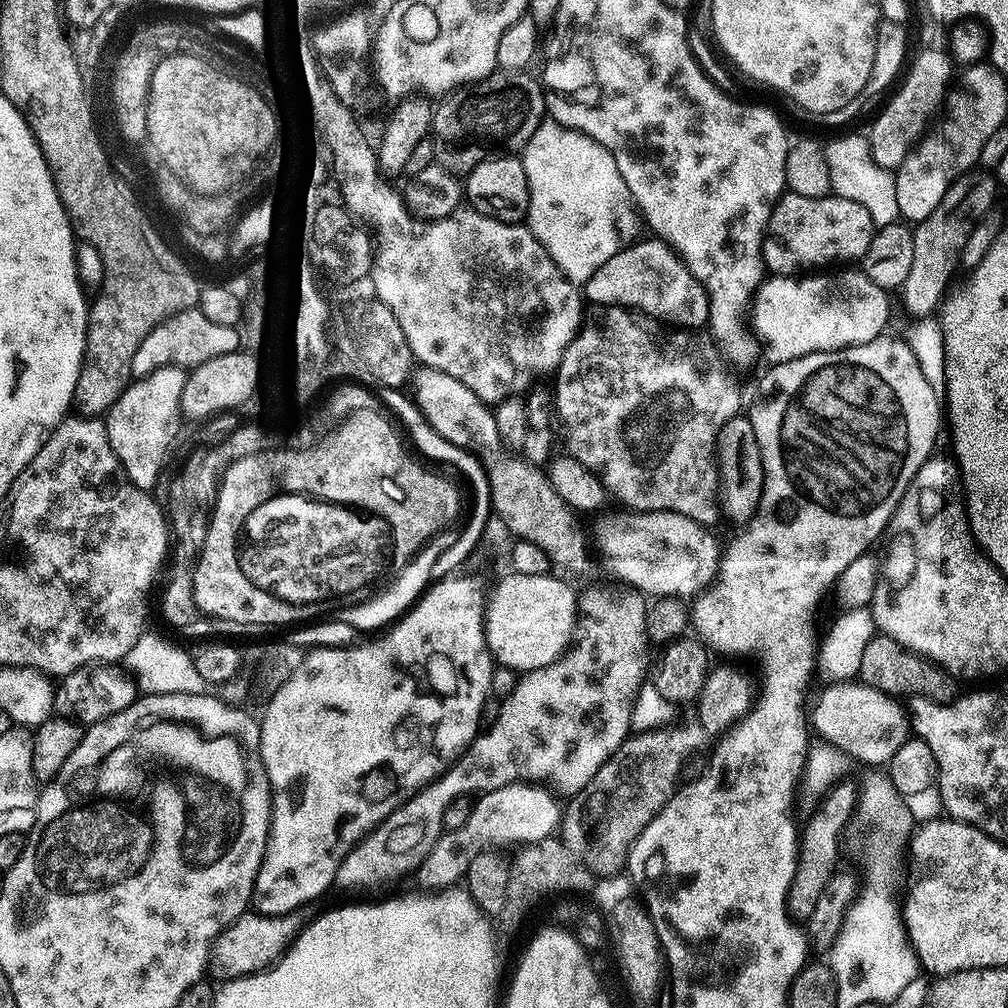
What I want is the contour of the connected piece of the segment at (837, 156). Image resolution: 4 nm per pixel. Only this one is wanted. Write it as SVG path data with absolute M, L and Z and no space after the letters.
M867 135L840 136L837 140L827 141L824 149L826 162L829 163L831 191L842 198L850 198L866 210L877 228L890 226L901 219L898 198L896 197L896 178L889 169L872 159L872 149Z

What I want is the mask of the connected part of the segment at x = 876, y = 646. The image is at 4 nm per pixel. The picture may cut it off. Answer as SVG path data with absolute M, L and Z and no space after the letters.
M883 634L872 636L870 642L866 642L866 650L862 650L862 666L858 680L874 690L882 690L887 696L908 696L907 698L932 700L936 704L950 704L958 695L958 681L955 676Z

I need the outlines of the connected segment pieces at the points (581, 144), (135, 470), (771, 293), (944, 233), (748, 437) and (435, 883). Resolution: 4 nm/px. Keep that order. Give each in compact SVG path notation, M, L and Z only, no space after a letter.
M541 124L536 137L522 150L524 168L528 171L532 185L532 202L528 208L526 224L538 242L546 246L564 275L573 284L584 286L598 268L622 247L620 232L616 229L616 207L620 204L620 195L624 196L626 189L618 170L618 162L609 148L577 128L560 124Z
M166 366L154 370L150 374L133 379L125 388L121 396L114 402L114 406L106 413L106 427L108 429L108 441L114 450L114 454L120 459L120 465L124 473L134 482L134 486L149 490L157 487L157 480L165 471L164 459L169 458L172 452L171 443L174 434L182 425L182 413L180 411L180 398L186 372L183 368Z
M836 270L833 276L824 276L828 274L801 274L799 276L774 276L769 275L761 284L759 291L754 297L754 305L750 310L751 319L754 321L755 327L760 327L759 335L762 337L763 347L766 349L766 354L771 357L772 364L781 364L782 362L790 362L794 358L802 358L806 354L818 354L819 352L837 352L843 348L850 346L862 346L866 342L870 342L874 338L885 335L888 324L888 296L889 293L883 288L874 286L874 282L870 282L870 278L866 278L863 270L856 272L844 272L848 270Z
M973 170L965 172L946 190L942 202L934 206L934 214L915 225L914 263L910 265L910 274L902 289L904 302L913 317L919 318L935 313L939 309L950 285L956 267L961 267L964 247L974 230L974 226L984 219L984 215L993 211L998 181L991 171Z
M737 414L722 426L720 437L716 440L718 449L718 467L720 470L720 503L725 517L744 526L756 515L764 489L764 467L760 457L758 438L754 426L747 415Z
M531 782L502 786L498 790L483 793L473 803L470 818L466 818L462 826L447 829L420 864L418 877L420 876L420 884L424 887L421 889L439 890L461 881L467 877L470 862L474 862L476 856L489 849L486 847L490 844L537 844L539 840L549 839L559 829L562 815L561 801L558 802L555 798L557 799L551 791Z

